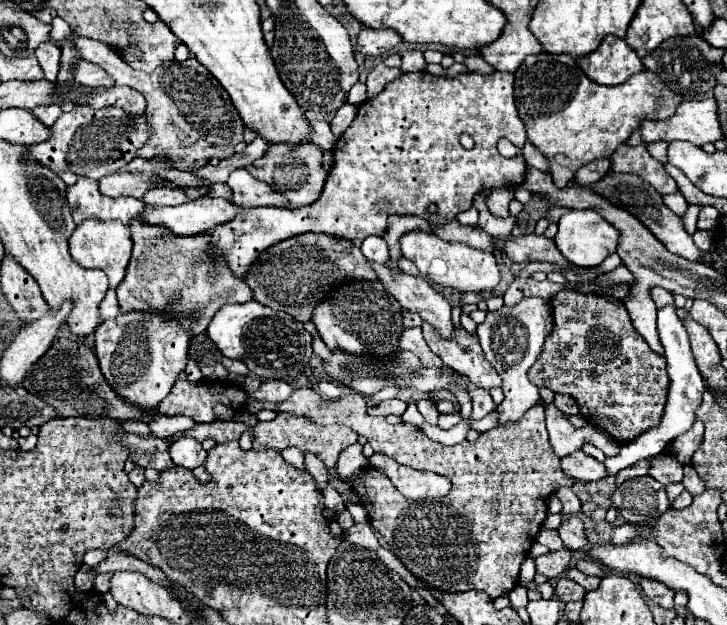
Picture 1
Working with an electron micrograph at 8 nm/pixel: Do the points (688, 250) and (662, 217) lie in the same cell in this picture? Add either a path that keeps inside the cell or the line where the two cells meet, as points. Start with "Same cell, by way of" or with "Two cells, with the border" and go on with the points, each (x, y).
Same cell, by way of (676, 233)

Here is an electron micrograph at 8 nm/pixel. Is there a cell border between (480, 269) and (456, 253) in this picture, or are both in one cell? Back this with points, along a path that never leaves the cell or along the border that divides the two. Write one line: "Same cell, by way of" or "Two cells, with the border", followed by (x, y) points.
Same cell, by way of (468, 259)

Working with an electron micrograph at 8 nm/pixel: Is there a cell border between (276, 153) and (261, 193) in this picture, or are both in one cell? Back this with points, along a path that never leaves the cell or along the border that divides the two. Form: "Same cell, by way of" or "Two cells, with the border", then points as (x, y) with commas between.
Two cells, with the border (246, 168), (257, 180), (269, 184), (275, 192), (283, 195), (284, 199), (287, 199), (291, 206)

